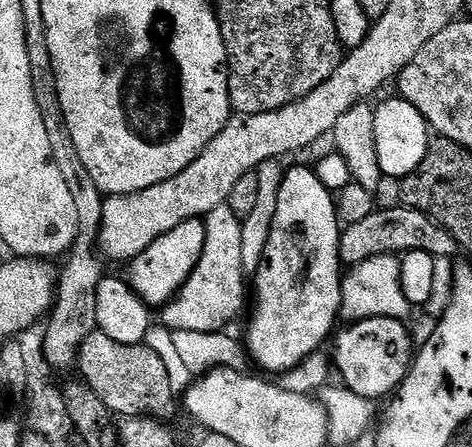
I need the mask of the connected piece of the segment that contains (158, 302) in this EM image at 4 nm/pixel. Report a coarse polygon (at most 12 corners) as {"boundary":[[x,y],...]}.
{"boundary":[[188,219],[128,260],[150,309],[172,302],[199,265],[205,225]]}

